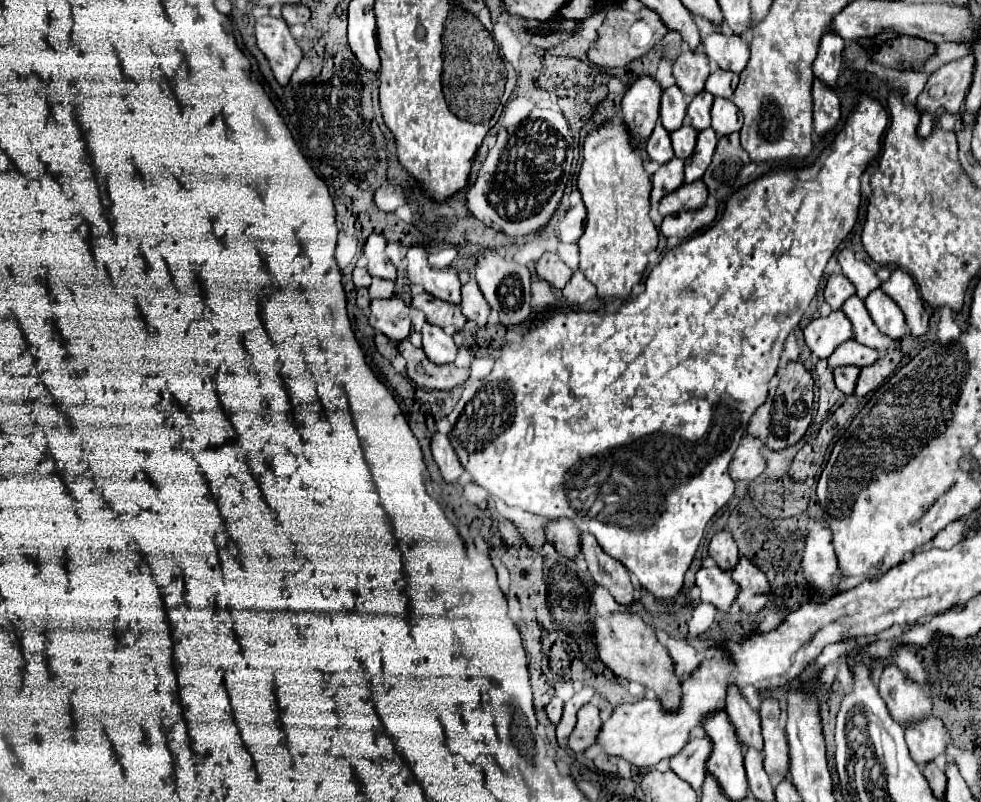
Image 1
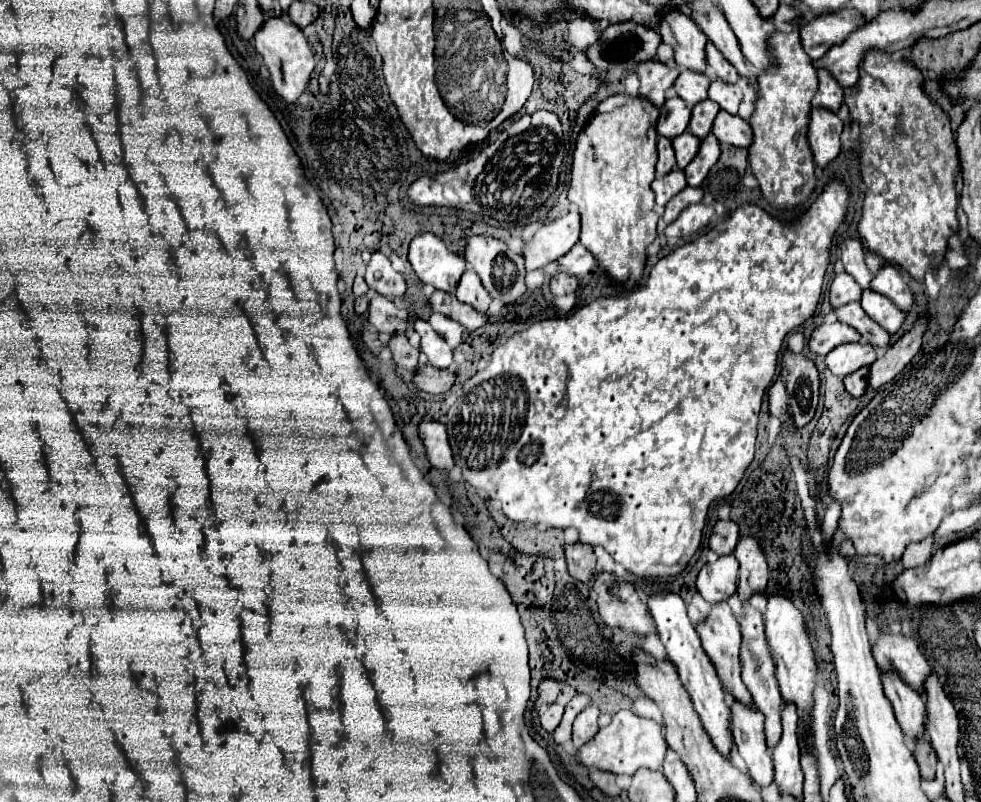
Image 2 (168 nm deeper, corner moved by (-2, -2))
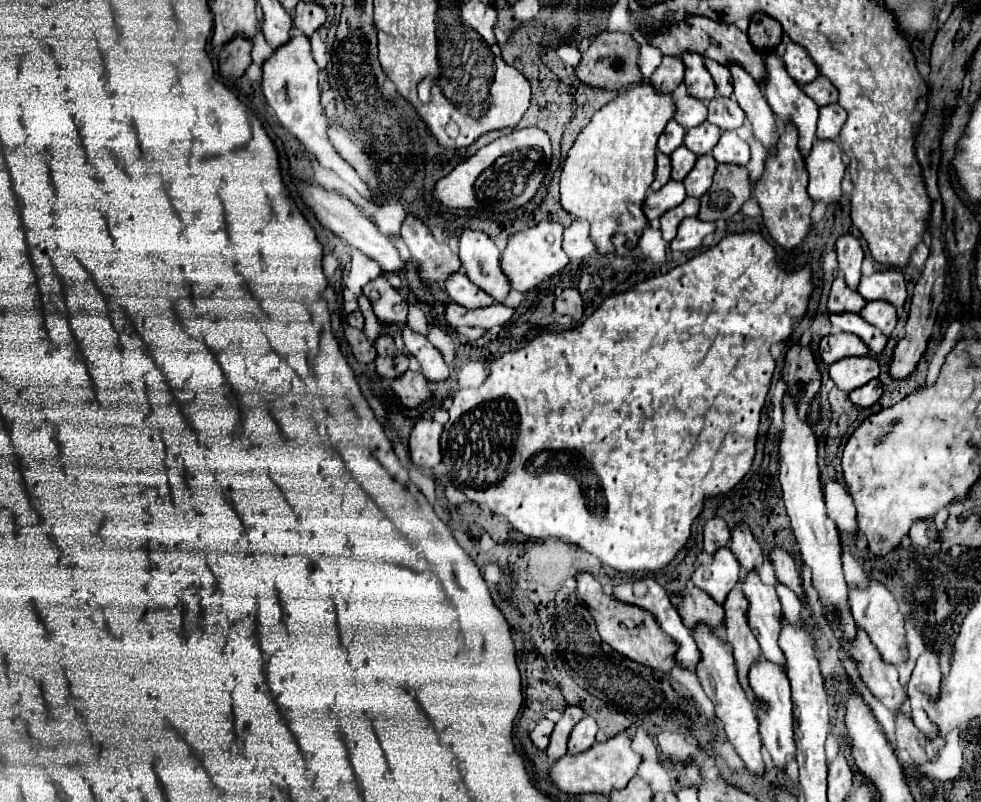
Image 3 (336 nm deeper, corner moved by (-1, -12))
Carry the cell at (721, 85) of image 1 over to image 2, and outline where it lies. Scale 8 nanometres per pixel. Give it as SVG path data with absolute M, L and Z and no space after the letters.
M714 80L710 84L708 96L720 104L722 110L736 114L738 112L738 104L742 100L742 90L736 84L728 84L724 80Z

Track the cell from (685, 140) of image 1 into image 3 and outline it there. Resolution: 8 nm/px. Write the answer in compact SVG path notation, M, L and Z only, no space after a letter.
M679 146L673 154L671 154L671 166L673 166L673 172L671 172L671 178L677 180L677 182L683 182L685 176L691 172L691 168L695 166L695 160L697 156L691 154L685 146Z

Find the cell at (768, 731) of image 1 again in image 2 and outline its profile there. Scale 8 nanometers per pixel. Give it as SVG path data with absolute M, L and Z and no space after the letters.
M744 602L744 610L746 610L746 616L742 620L742 652L740 652L740 658L742 658L742 682L746 684L748 692L752 694L752 700L758 706L758 710L766 716L764 734L766 734L768 752L772 752L774 744L782 736L782 724L780 724L782 696L780 696L780 690L778 690L778 682L774 678L776 668L774 668L774 660L772 660L772 654L770 654L770 648L768 648L766 634L764 634L764 616L762 616L760 610L752 608L748 602Z

